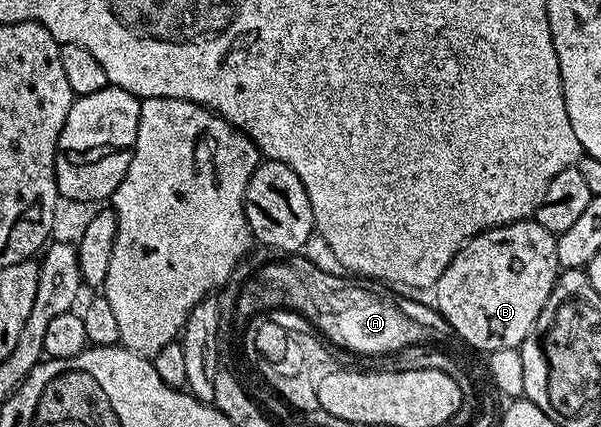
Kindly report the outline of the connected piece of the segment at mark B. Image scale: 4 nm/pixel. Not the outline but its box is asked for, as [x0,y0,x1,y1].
[432,221,560,353]

